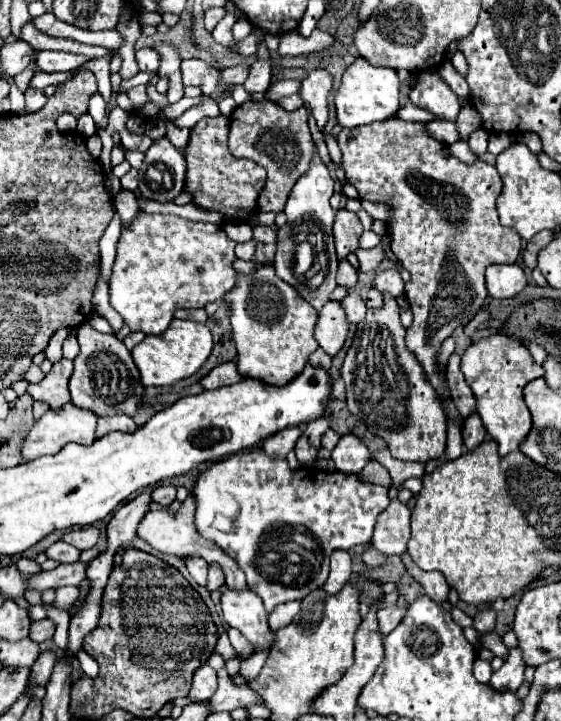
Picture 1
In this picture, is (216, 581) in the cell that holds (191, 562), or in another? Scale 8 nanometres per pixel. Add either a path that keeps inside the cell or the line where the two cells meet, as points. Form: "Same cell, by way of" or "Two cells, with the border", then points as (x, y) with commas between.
Two cells, with the border (205, 587), (207, 585), (209, 562)

